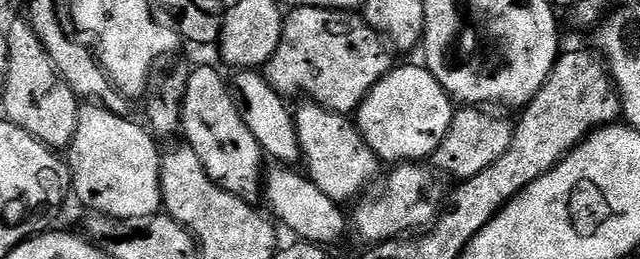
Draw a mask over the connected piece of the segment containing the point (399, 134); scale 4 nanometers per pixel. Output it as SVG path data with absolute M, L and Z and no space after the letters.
M395 66L390 74L366 95L356 112L356 122L364 141L378 154L383 164L401 165L426 161L446 137L454 124L455 100L436 81L425 66Z

